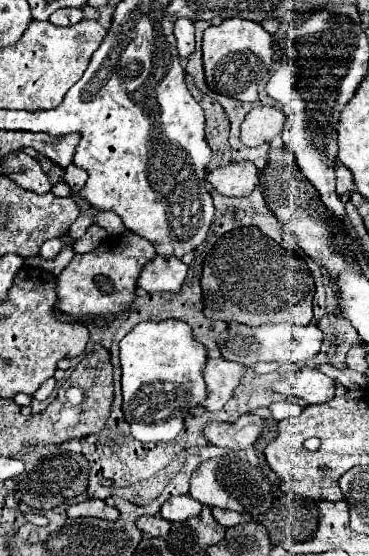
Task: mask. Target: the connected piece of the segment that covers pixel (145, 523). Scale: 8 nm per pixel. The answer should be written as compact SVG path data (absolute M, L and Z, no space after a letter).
M141 516L141 518L137 518L137 528L149 536L165 538L165 534L169 530L169 522L161 516Z

